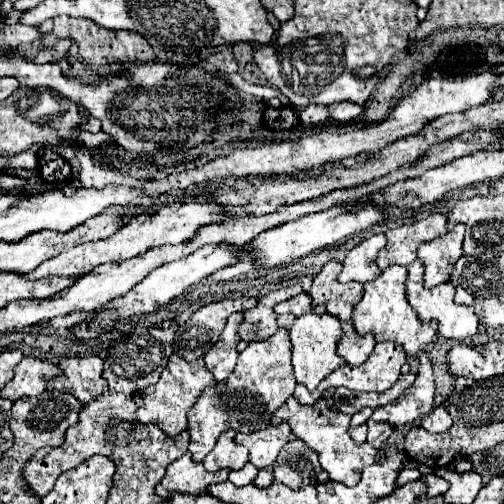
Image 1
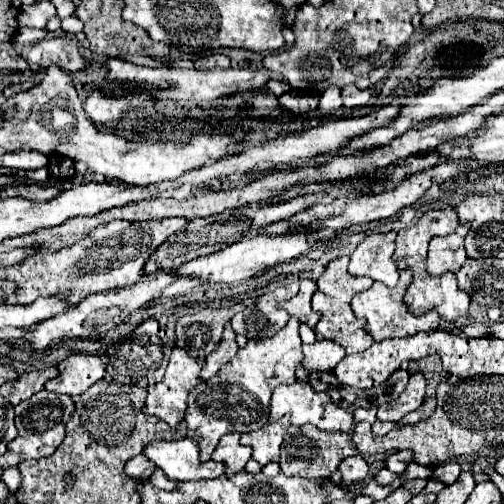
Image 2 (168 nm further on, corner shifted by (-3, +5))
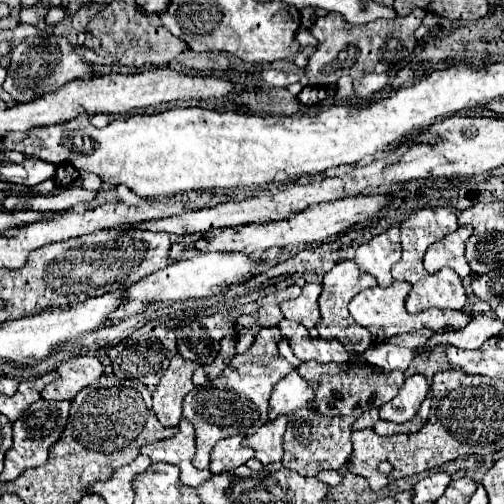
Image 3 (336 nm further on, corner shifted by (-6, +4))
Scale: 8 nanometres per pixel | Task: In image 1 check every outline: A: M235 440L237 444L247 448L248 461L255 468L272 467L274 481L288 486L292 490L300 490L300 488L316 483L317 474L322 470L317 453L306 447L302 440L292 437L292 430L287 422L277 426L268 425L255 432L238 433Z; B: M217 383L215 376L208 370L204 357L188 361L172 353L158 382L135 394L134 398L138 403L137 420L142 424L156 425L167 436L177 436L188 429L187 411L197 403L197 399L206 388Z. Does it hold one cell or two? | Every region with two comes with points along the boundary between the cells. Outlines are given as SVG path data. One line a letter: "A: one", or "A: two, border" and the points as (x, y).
A: two, border (292, 437), (278, 451), (272, 466)
B: one

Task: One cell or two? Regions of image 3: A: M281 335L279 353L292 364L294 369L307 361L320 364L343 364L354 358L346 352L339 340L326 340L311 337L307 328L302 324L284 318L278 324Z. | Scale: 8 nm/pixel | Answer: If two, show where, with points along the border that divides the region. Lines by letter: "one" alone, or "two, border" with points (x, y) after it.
A: two, border (284, 337), (288, 339), (292, 352), (304, 362)

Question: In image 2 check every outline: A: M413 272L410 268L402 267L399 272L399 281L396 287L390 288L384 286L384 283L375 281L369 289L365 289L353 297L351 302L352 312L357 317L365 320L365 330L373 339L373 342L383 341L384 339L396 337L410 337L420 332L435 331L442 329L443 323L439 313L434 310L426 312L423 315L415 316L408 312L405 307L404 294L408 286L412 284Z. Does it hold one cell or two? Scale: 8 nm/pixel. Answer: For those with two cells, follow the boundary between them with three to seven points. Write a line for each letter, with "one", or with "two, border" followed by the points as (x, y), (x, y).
A: one

